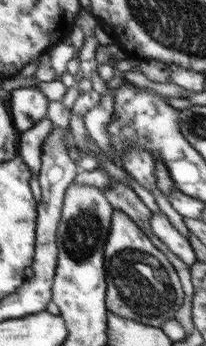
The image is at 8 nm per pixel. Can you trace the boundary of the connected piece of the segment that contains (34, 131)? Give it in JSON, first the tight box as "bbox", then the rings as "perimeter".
{"bbox":[17,117,55,177],"perimeter":[[[43,117],[38,124],[33,125],[32,128],[21,132],[20,148],[17,153],[31,170],[34,176],[38,177],[41,168],[41,147],[55,125],[49,117]]]}

